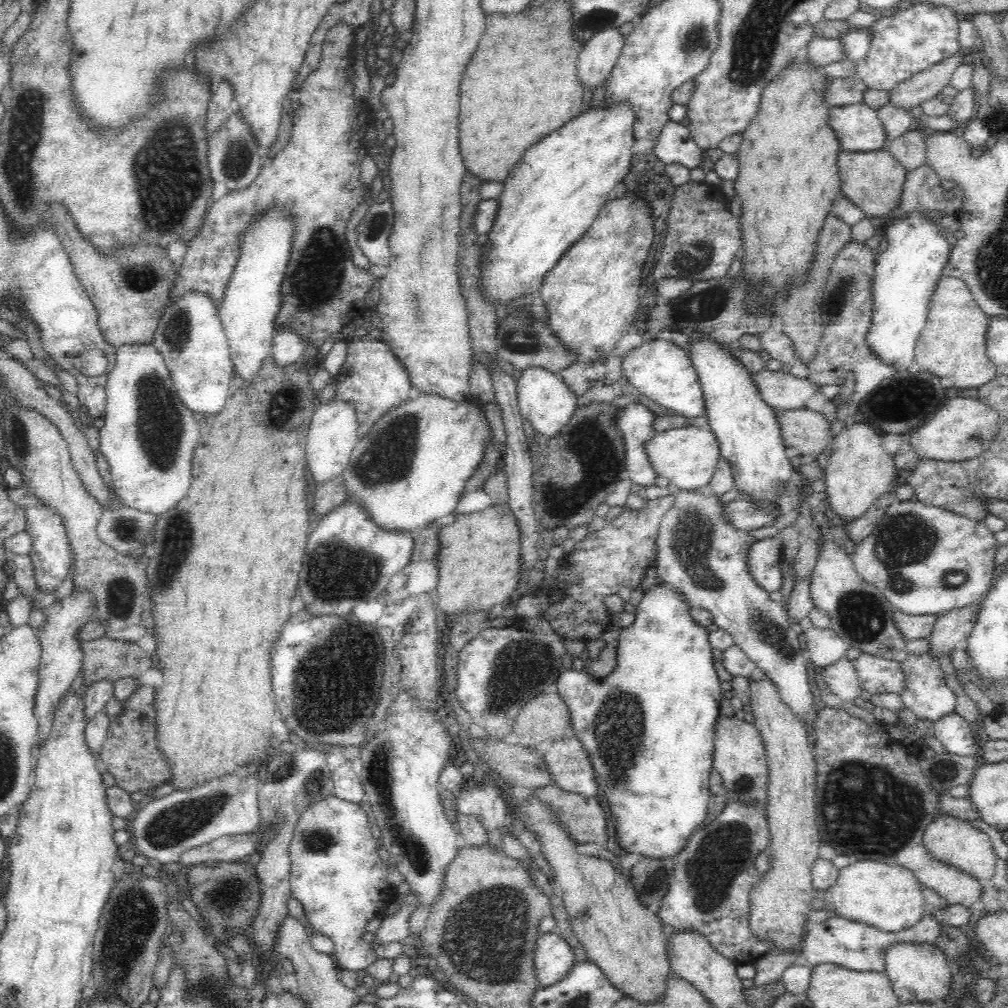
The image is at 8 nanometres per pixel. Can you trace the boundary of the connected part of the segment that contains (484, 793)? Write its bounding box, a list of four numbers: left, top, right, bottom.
[456,780,507,834]

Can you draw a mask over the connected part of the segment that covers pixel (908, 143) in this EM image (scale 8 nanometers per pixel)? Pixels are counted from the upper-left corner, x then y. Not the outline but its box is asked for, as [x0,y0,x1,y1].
[888,127,926,173]

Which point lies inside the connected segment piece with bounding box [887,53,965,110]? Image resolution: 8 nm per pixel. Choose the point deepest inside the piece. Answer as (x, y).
(928, 84)

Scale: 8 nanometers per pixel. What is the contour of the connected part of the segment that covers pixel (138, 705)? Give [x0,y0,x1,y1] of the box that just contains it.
[100,685,170,793]

